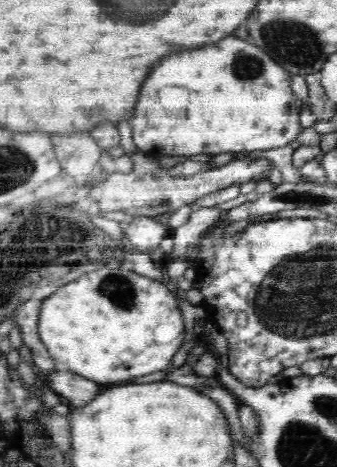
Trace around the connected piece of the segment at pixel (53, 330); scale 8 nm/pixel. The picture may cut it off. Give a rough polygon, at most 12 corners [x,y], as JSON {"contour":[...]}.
{"contour":[[99,269],[39,311],[57,362],[101,383],[167,370],[176,295]]}

